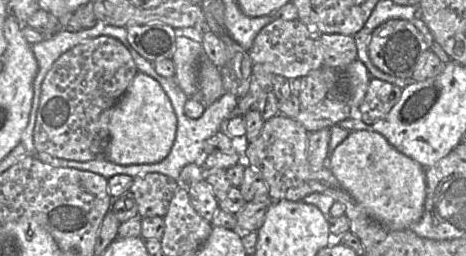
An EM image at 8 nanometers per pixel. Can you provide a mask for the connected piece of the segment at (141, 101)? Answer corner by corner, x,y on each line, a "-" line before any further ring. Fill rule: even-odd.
137,72
110,114
110,141
106,159
119,165
154,164
164,160
173,146
177,118
169,97
158,81

